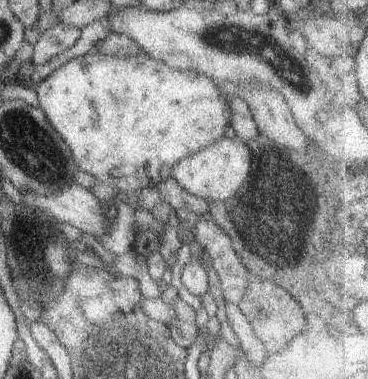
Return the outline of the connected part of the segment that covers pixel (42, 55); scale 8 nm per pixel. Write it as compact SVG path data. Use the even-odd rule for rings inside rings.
M63 23L55 24L55 26L46 25L41 36L32 44L30 62L34 66L41 66L70 48L78 38L79 29L75 27L70 27Z

